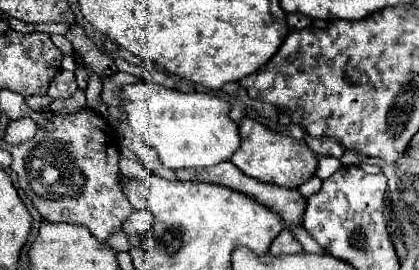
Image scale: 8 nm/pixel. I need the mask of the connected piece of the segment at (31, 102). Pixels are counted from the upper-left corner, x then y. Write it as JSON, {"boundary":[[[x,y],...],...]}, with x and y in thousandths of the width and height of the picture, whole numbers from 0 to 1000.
{"boundary":[[[79,352],[60,363],[64,389],[81,411],[115,411],[126,367],[112,352]]]}

